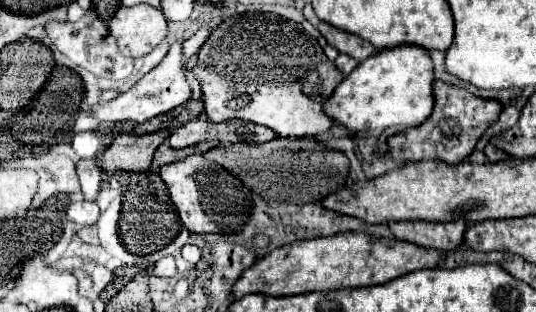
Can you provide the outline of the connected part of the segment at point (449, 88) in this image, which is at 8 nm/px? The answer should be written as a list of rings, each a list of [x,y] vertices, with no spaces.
[[[435,81],[433,85],[435,93],[435,109],[425,119],[425,123],[405,129],[403,133],[397,133],[389,137],[389,153],[393,159],[409,159],[409,161],[423,161],[423,159],[443,159],[447,163],[463,161],[471,155],[475,149],[475,143],[483,135],[487,127],[491,127],[503,109],[503,105],[495,99],[483,99],[475,97],[469,91],[455,87],[445,81]]]

